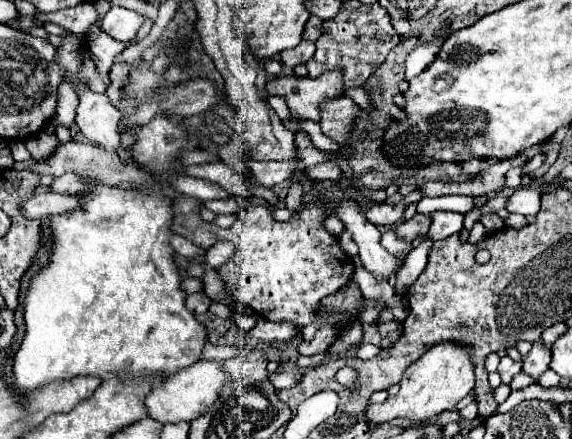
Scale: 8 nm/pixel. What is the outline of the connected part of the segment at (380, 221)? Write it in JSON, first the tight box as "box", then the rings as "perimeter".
{"box":[366,203,406,227],"perimeter":[[[374,203],[366,211],[366,219],[376,227],[390,227],[390,225],[396,225],[398,221],[402,221],[404,209],[406,209],[406,205],[402,205],[402,203],[398,203],[398,205]]]}

